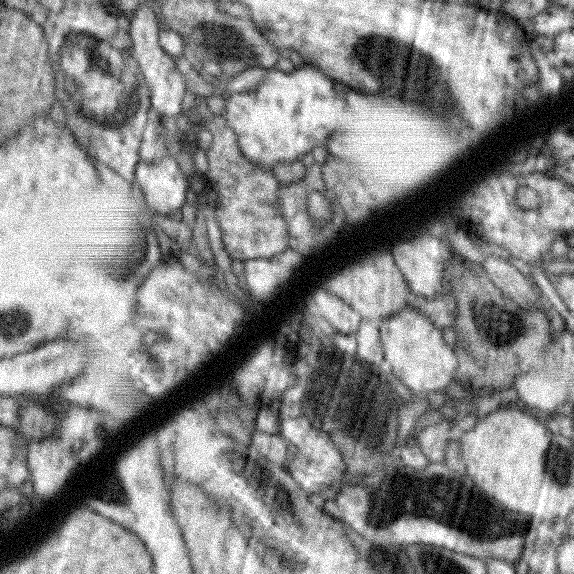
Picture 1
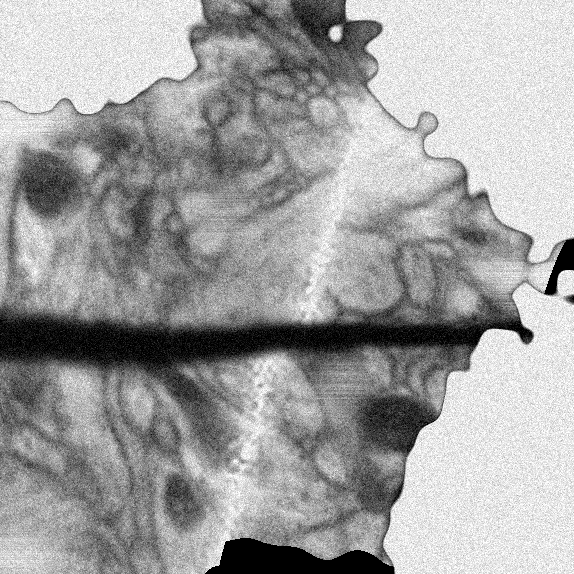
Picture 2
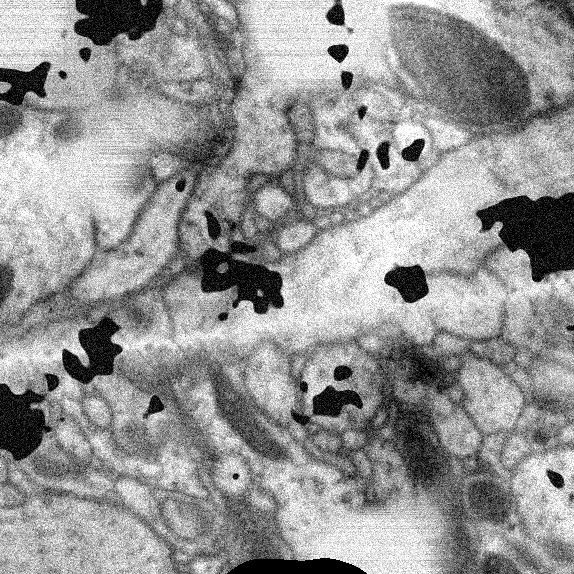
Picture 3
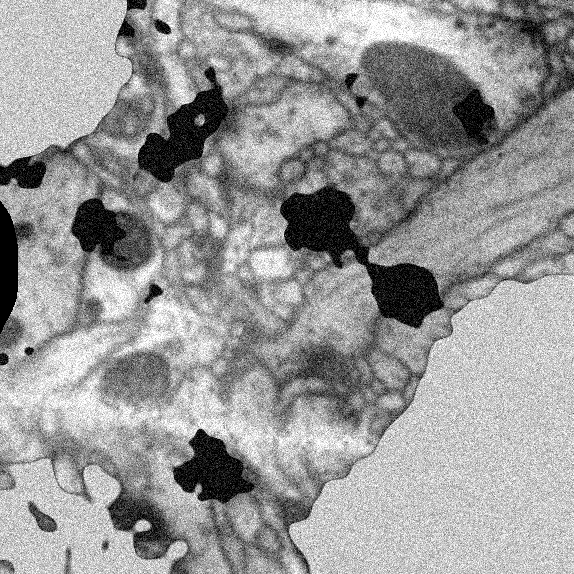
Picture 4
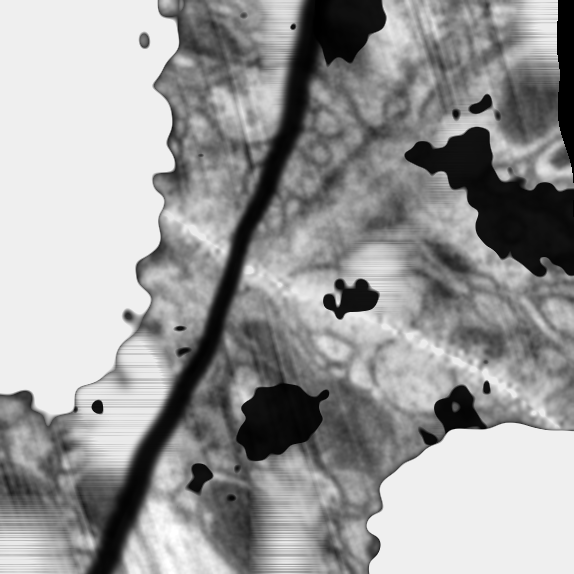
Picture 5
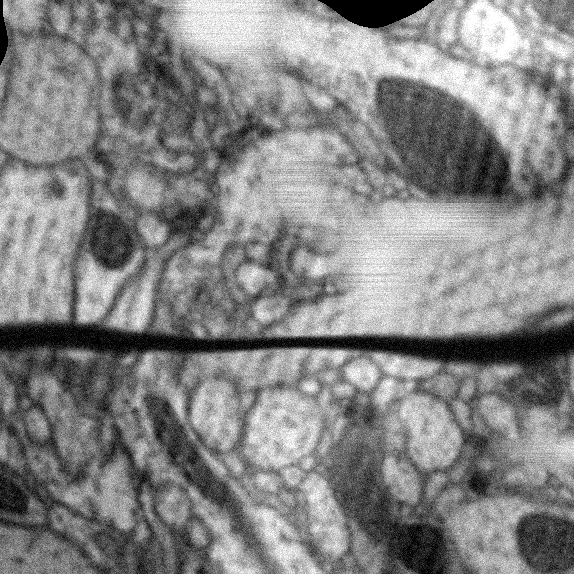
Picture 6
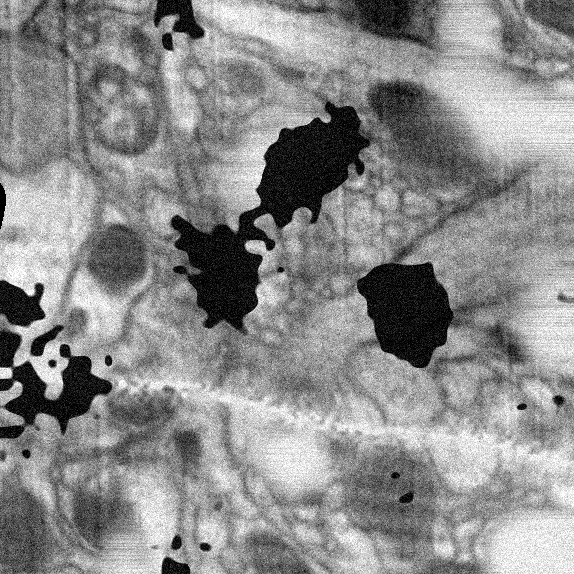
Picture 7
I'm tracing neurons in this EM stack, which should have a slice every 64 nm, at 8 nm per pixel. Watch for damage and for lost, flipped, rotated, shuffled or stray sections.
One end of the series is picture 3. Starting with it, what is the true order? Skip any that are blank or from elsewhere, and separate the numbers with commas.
3, 6, 2, 4, 7, 1, 5

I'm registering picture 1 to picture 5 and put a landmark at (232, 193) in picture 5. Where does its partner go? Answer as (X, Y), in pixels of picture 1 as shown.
(264, 216)

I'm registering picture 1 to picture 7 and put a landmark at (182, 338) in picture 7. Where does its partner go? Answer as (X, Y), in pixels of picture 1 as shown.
(194, 320)

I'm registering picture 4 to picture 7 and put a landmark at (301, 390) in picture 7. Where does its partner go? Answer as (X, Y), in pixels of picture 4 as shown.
(323, 358)

